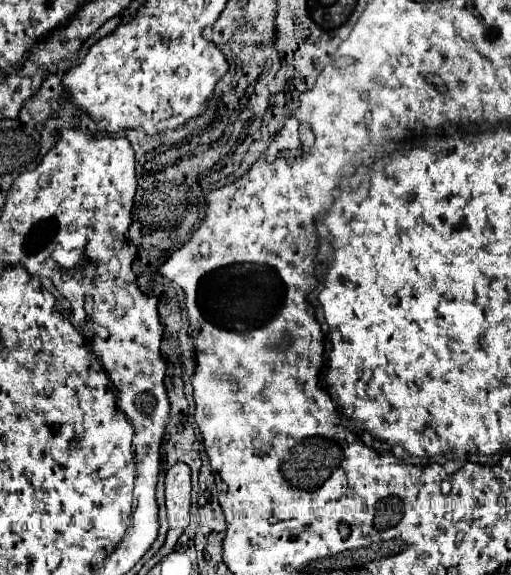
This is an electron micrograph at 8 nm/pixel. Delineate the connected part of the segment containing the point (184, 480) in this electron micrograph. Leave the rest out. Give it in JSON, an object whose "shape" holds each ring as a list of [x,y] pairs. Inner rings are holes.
{"shape":[[[177,463],[167,471],[165,497],[167,497],[167,517],[169,517],[171,529],[157,557],[165,557],[167,553],[171,553],[177,539],[189,525],[189,511],[191,511],[191,469],[189,465]]]}

